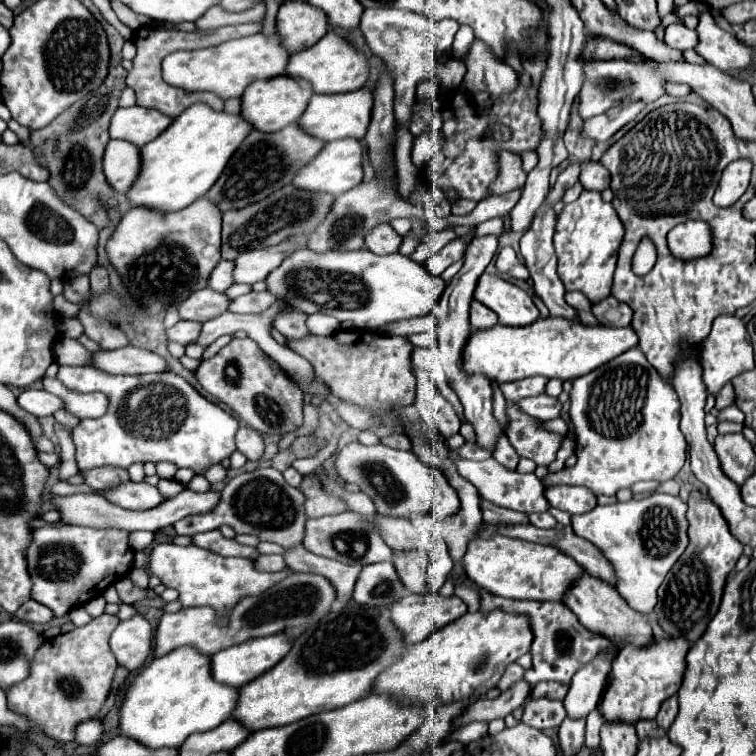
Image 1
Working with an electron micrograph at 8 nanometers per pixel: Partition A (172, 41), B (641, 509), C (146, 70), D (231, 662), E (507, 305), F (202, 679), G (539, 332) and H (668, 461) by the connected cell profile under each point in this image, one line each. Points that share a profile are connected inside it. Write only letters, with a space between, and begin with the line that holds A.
A C
B
D
E
F
G
H

